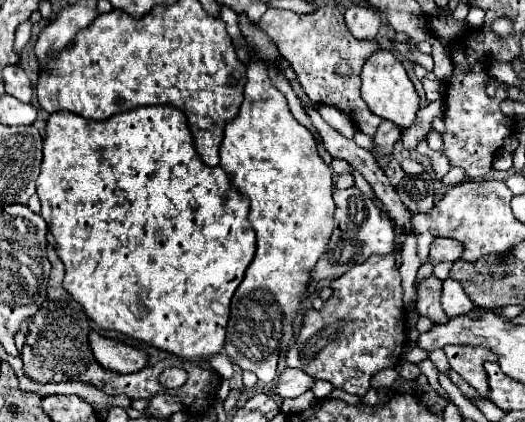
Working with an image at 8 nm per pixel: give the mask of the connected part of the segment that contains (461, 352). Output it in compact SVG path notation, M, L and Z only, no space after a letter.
M447 345L445 349L447 361L453 371L457 371L475 391L481 399L487 399L487 373L483 369L485 361L497 363L495 353L489 349L483 349L481 345Z

